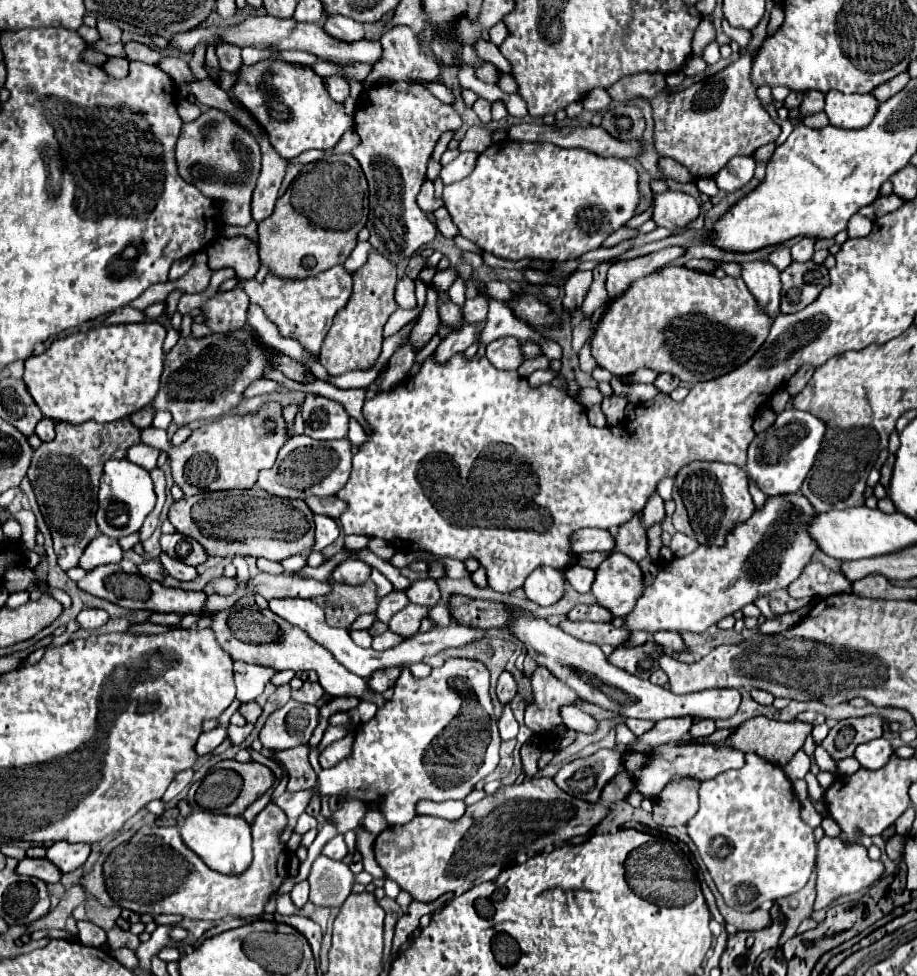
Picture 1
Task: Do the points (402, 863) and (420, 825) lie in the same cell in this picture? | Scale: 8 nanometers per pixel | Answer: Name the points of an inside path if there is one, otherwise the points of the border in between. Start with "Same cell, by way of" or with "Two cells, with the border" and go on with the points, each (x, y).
Same cell, by way of (418, 845)

